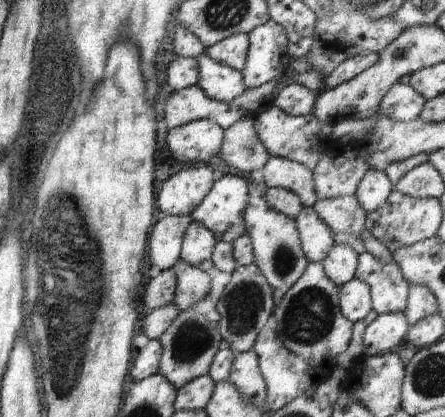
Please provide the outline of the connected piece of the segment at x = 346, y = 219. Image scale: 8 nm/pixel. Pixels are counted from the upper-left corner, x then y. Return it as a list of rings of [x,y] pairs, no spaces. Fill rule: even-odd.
[[[355,195],[318,199],[313,208],[332,230],[335,245],[350,246],[358,256],[366,251],[360,239],[360,233],[366,229],[366,212]]]

